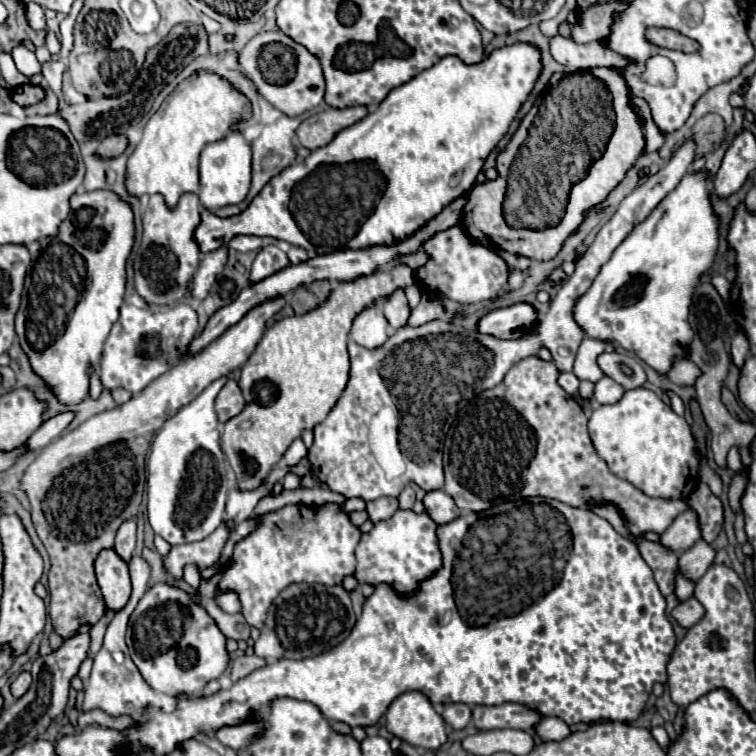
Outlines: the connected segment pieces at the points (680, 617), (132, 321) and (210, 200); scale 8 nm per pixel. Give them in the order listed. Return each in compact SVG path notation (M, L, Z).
M689 598L685 602L681 602L675 610L673 610L673 616L675 620L685 626L685 628L691 628L695 626L697 622L701 622L701 618L705 616L705 608L701 606L701 602L697 602L697 598Z
M123 304L119 312L119 320L113 324L111 334L105 340L99 376L103 388L107 390L125 388L137 394L185 358L189 344L193 342L197 332L197 312L189 304L177 304L169 310L155 312L147 306L137 308L131 304Z
M231 132L219 142L207 144L201 152L199 176L201 176L201 188L197 196L201 200L201 206L205 206L207 210L243 202L251 184L251 146L245 140L245 136L241 132Z

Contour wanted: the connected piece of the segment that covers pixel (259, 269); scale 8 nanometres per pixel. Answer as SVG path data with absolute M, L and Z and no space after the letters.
M265 246L263 250L259 250L253 268L251 268L251 282L259 282L271 274L275 274L277 270L289 266L287 254L277 248L277 246Z

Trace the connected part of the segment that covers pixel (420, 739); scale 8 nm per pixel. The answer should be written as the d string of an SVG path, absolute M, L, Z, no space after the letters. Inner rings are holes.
M421 692L401 694L401 698L389 706L385 718L391 734L417 748L437 750L447 742L443 718Z

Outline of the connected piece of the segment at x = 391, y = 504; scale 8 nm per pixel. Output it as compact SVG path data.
M379 498L379 500L371 502L371 518L387 520L397 508L399 508L397 498Z

